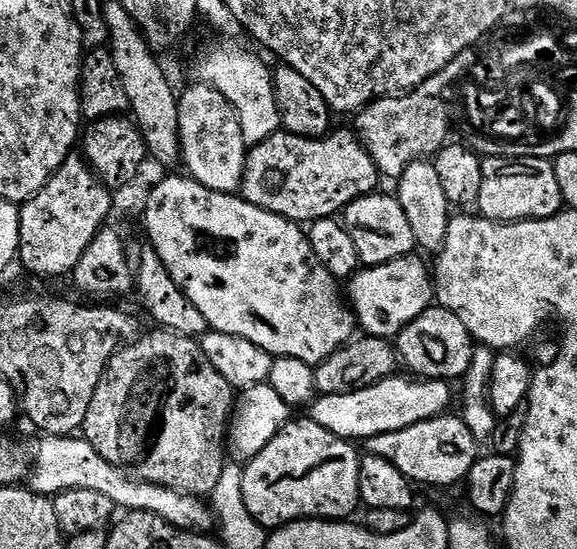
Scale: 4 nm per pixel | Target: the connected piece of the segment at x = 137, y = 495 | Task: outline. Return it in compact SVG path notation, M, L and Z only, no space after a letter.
M43 436L40 437L39 447L33 454L33 469L29 474L29 486L37 494L54 496L72 490L73 488L93 488L95 492L101 492L113 500L116 508L123 512L142 512L145 514L156 514L161 516L169 524L176 526L178 530L190 530L192 532L207 532L216 525L215 515L208 503L202 497L193 494L182 494L173 488L158 486L152 482L145 482L141 478L129 476L128 471L122 466L115 466L93 444L89 444L82 436Z

